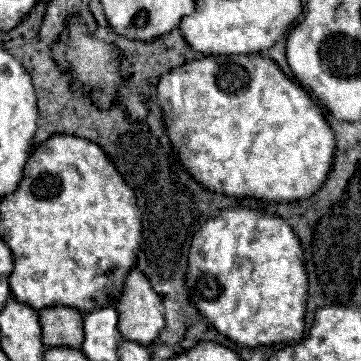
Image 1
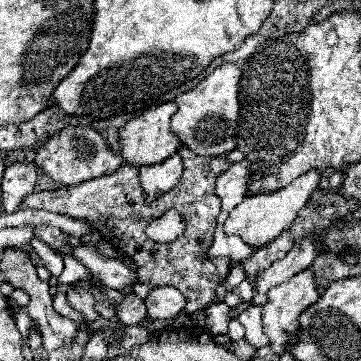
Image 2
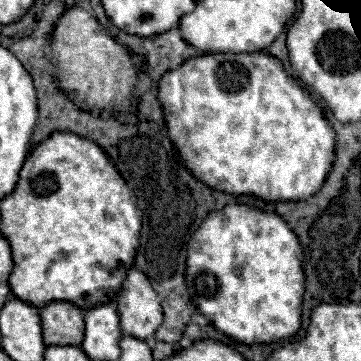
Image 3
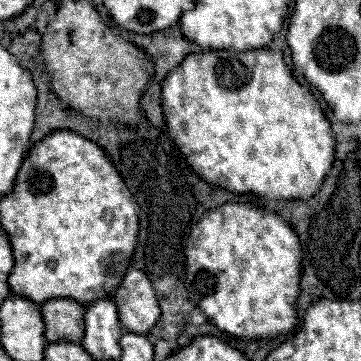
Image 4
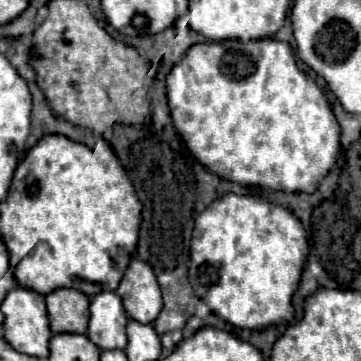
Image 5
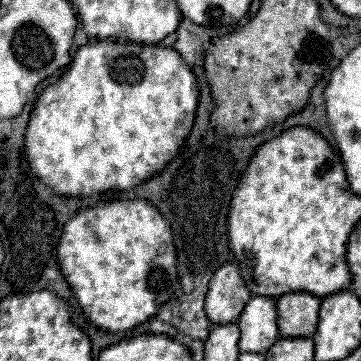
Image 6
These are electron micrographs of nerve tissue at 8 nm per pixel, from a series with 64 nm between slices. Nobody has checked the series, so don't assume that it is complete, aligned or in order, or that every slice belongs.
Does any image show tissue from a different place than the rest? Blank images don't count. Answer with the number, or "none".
2

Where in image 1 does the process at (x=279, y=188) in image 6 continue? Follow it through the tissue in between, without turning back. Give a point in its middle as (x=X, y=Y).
(x=74, y=228)

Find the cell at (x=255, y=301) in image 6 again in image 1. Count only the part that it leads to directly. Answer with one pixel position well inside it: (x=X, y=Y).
(x=101, y=328)

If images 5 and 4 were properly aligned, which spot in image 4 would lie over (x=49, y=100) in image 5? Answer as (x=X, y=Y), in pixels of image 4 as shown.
(x=54, y=94)

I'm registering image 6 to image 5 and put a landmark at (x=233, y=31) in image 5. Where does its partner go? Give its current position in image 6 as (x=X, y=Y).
(x=132, y=37)

